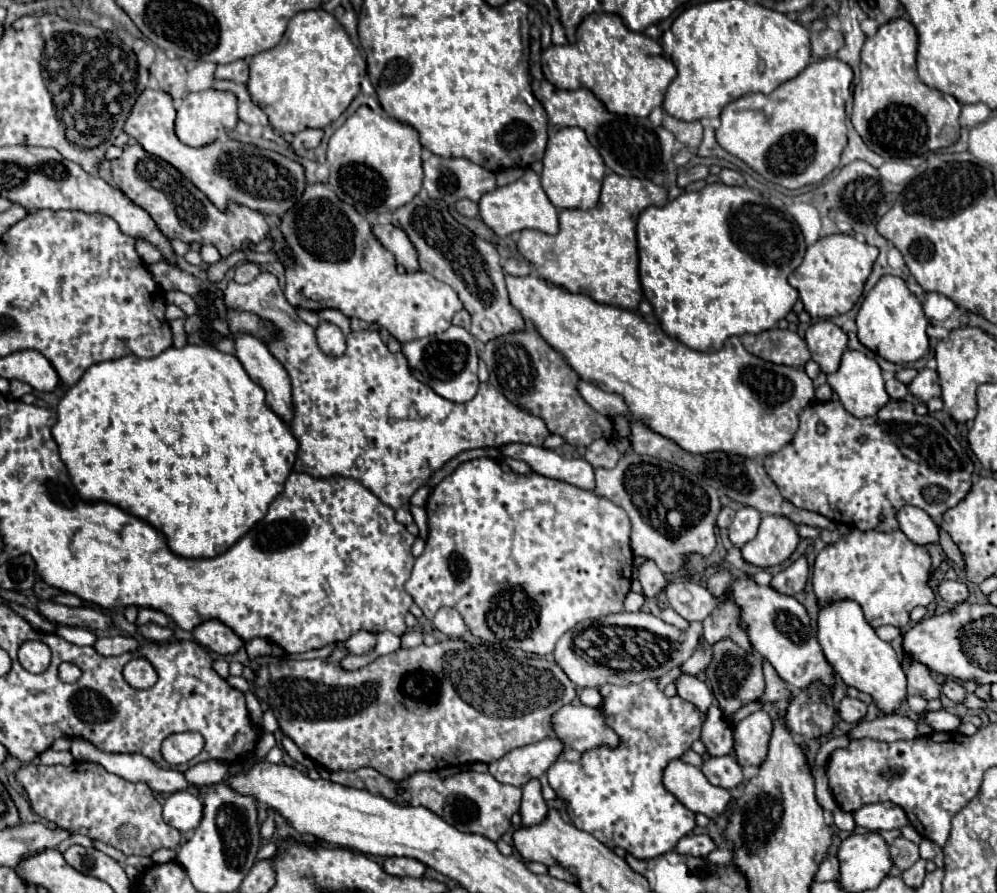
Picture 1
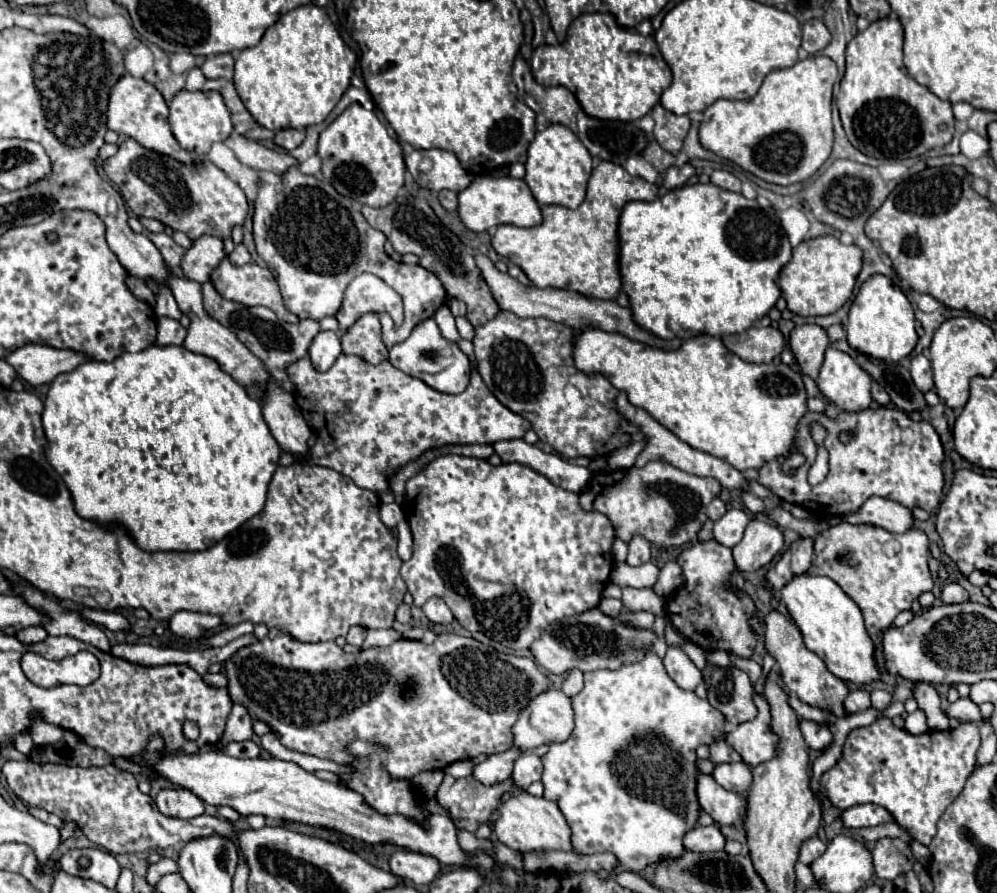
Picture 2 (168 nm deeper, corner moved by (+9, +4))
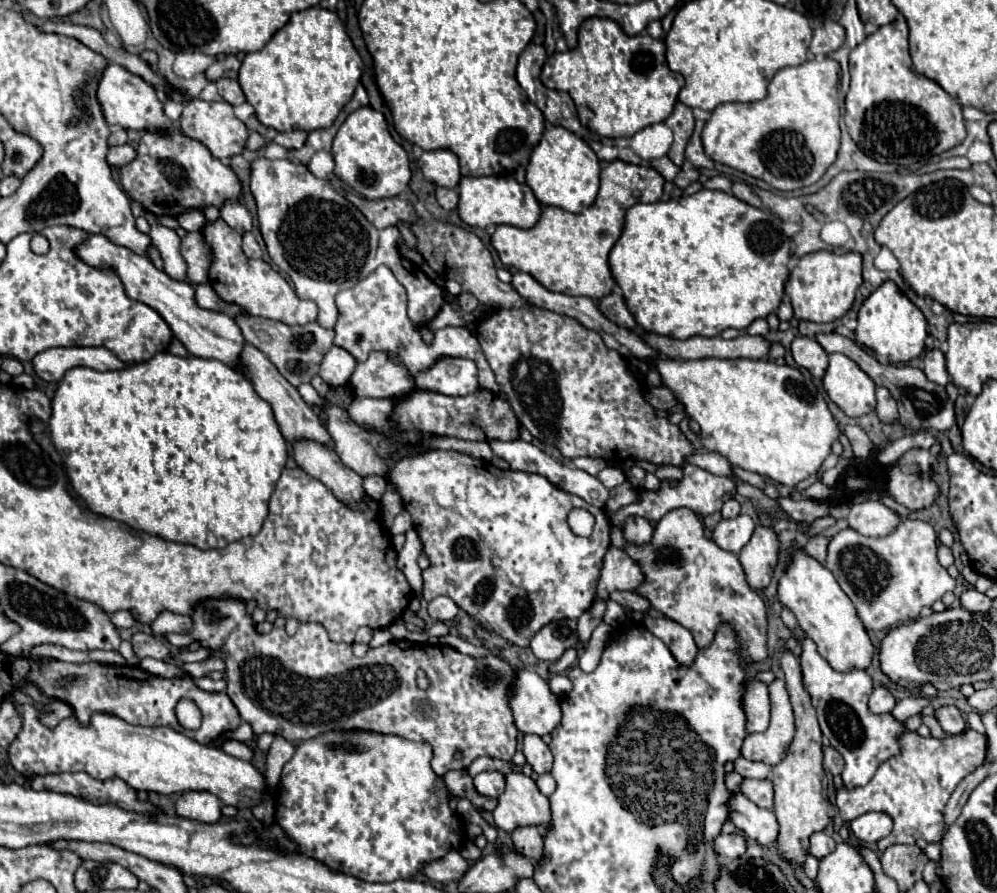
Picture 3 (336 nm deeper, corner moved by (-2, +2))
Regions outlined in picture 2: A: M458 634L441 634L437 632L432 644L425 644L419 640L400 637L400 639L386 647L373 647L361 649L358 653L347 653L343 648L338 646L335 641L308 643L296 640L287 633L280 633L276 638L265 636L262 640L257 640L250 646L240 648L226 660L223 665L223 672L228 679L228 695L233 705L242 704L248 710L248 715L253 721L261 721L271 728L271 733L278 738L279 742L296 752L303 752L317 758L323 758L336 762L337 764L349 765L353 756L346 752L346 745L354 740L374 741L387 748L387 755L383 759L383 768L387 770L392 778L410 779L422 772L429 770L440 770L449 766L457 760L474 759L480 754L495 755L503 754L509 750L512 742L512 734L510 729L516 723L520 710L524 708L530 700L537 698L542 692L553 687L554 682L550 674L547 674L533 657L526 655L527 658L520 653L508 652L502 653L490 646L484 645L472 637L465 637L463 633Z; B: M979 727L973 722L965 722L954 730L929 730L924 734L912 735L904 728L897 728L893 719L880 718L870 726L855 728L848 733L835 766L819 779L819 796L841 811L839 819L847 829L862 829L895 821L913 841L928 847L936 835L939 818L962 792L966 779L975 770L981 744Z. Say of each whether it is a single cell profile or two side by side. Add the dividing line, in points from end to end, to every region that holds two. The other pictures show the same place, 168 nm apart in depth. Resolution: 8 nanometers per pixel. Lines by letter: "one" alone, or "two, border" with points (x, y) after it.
A: one
B: two, border (841, 811), (858, 803), (874, 803), (881, 805), (891, 815), (893, 820)

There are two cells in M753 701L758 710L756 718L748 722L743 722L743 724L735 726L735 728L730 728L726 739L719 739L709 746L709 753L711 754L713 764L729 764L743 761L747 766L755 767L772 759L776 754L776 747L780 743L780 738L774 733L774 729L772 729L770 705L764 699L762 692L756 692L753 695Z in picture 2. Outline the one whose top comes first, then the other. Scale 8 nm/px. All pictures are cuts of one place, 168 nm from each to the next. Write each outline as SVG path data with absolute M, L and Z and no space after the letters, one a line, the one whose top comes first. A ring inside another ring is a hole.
M756 692L753 701L758 710L756 718L730 728L725 739L740 754L744 764L751 767L772 759L780 743L780 738L772 729L770 705L764 699L763 693Z
M719 739L709 746L713 764L729 764L742 761L742 757L734 748L730 747L725 739Z

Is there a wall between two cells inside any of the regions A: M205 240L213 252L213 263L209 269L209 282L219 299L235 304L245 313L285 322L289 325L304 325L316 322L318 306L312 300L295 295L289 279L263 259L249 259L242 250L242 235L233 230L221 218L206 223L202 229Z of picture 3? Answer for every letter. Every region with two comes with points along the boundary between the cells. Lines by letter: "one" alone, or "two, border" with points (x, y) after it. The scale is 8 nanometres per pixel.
A: one

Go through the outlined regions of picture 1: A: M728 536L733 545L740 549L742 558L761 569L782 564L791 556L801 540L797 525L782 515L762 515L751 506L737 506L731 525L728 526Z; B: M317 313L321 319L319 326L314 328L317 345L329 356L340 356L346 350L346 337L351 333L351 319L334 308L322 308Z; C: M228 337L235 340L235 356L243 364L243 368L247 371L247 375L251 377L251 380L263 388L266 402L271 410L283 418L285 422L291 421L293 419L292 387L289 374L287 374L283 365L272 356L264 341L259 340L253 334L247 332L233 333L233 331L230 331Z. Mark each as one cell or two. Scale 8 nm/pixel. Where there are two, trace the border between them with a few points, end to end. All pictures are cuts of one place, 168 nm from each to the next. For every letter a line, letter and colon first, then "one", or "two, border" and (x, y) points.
A: two, border (763, 516), (760, 519), (754, 536), (739, 548)
B: two, border (321, 321), (334, 323), (346, 336)
C: one

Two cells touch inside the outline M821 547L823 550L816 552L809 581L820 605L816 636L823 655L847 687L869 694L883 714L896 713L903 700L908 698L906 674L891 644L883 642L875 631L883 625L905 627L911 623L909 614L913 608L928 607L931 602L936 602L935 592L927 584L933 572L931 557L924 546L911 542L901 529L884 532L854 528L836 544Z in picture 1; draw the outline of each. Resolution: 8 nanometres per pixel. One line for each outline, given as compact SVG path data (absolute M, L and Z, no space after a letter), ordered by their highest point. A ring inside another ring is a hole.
M857 528L851 529L849 534L846 536L842 536L840 540L836 544L829 544L829 545L823 545L821 546L823 550L821 552L817 550L815 561L813 564L813 569L811 570L811 577L809 581L811 582L812 586L812 592L815 593L815 596L817 597L818 604L820 607L825 606L827 604L832 604L832 602L842 602L845 600L849 600L852 602L855 602L856 604L859 604L861 606L861 611L863 612L863 616L865 617L865 620L867 620L867 624L871 626L871 628L877 630L880 626L883 625L891 625L896 626L897 628L905 627L906 624L910 624L910 612L913 610L913 608L918 606L925 606L928 607L931 602L936 602L935 600L935 592L931 589L930 586L928 586L927 582L930 580L929 578L932 577L933 569L931 567L931 557L929 557L928 552L926 552L926 548L924 546L919 546L918 544L914 544L901 532L901 529L890 531L890 532L884 532L884 531L876 531L876 530L867 530L862 531L858 530Z
M845 600L819 607L817 623L817 641L825 659L841 681L847 687L857 688L859 692L869 694L883 714L896 713L903 700L908 698L903 663L899 661L891 644L883 642L875 634L876 630L867 624L861 606Z

